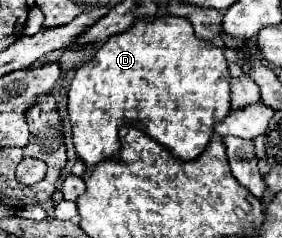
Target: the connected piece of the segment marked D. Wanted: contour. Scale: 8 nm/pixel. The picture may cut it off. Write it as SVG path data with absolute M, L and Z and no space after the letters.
M162 16L154 22L136 22L126 32L112 36L96 56L78 68L68 90L68 112L72 122L74 150L86 164L98 164L120 152L120 126L130 124L162 144L180 162L196 160L214 134L214 126L230 112L230 72L224 52L206 40L194 36L186 18Z

